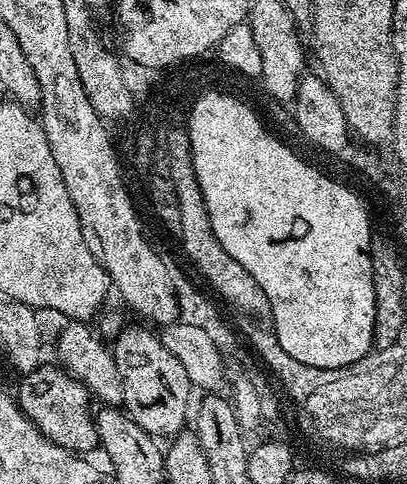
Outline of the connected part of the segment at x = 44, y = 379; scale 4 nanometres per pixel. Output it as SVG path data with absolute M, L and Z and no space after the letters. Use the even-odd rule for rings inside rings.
M45 367L38 373L22 376L17 390L17 402L23 415L33 421L33 425L49 441L76 453L91 453L99 447L99 434L95 428L93 396L86 384L74 379L62 367Z

